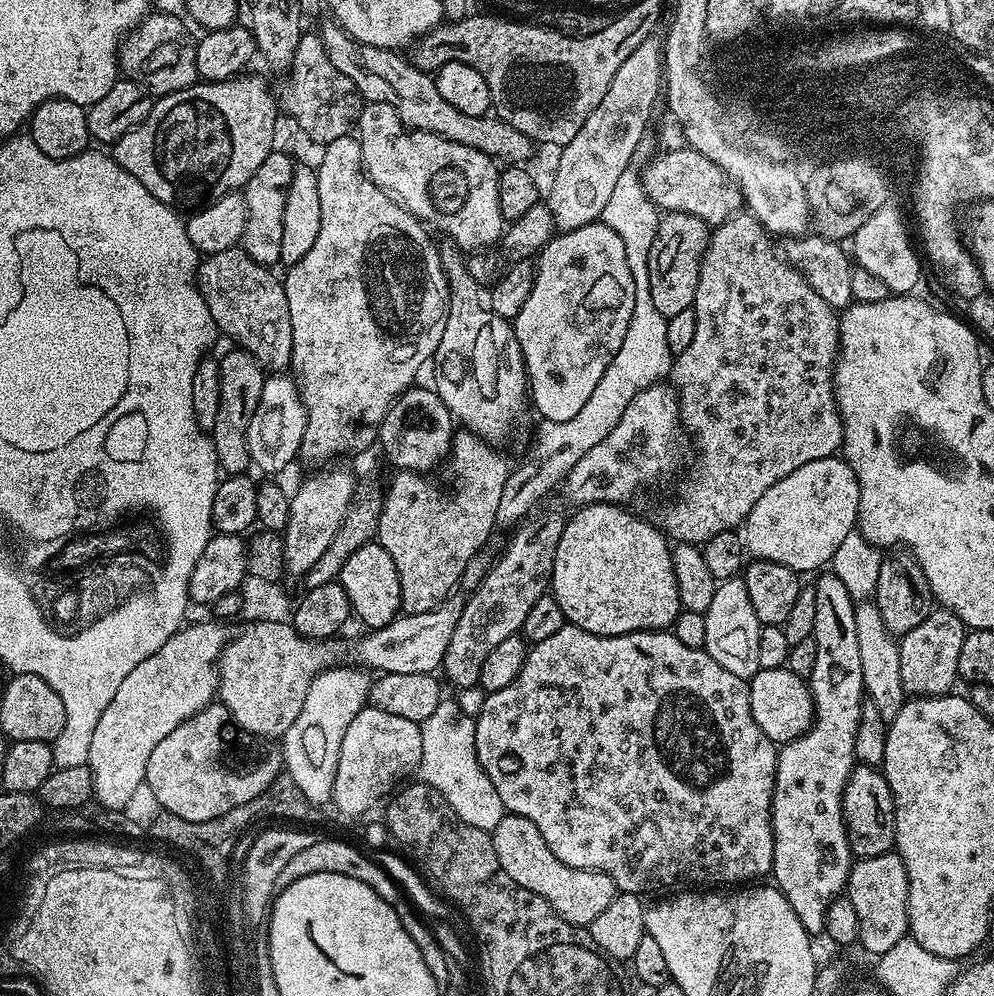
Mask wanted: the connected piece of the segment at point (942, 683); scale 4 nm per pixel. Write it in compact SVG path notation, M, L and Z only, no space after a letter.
M945 608L933 609L925 619L899 639L902 686L908 696L947 695L959 676L958 657L968 630L952 611Z

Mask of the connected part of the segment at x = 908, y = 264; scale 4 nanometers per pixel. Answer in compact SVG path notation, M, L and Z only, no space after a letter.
M885 206L880 208L866 222L863 222L862 228L851 236L850 247L851 255L854 257L855 263L859 267L870 270L870 274L882 282L886 282L889 293L892 294L912 294L917 291L916 287L920 284L920 264L922 268L922 260L916 257L916 252L912 249L912 240L908 237L908 228L904 225L904 220L900 217L900 212L893 206Z

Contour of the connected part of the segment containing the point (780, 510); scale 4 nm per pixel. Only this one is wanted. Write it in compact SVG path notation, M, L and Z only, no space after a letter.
M839 455L798 466L794 474L786 474L786 478L774 482L774 486L754 502L742 525L747 555L758 560L795 565L796 552L804 552L804 568L812 573L831 565L834 550L838 550L846 534L857 527L859 497L858 478L847 460Z

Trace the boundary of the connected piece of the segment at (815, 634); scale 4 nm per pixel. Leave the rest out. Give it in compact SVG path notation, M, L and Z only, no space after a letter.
M824 570L815 577L814 581L814 630L812 631L812 641L816 647L814 654L814 670L810 677L810 687L812 689L812 727L807 728L796 740L789 740L776 754L776 773L774 774L774 794L772 795L772 837L774 838L774 858L772 859L772 870L770 873L775 887L779 888L781 895L794 906L794 914L798 914L798 922L807 930L809 936L816 938L824 932L824 919L826 910L837 898L847 889L848 875L854 863L852 847L848 841L848 827L844 824L844 811L842 810L842 794L846 790L846 782L850 778L852 769L856 767L858 761L854 754L854 734L858 734L858 722L862 714L862 706L866 700L864 683L862 682L862 662L858 655L858 633L854 626L854 610L857 601L852 599L850 590L842 586L842 578L838 578L830 570Z

